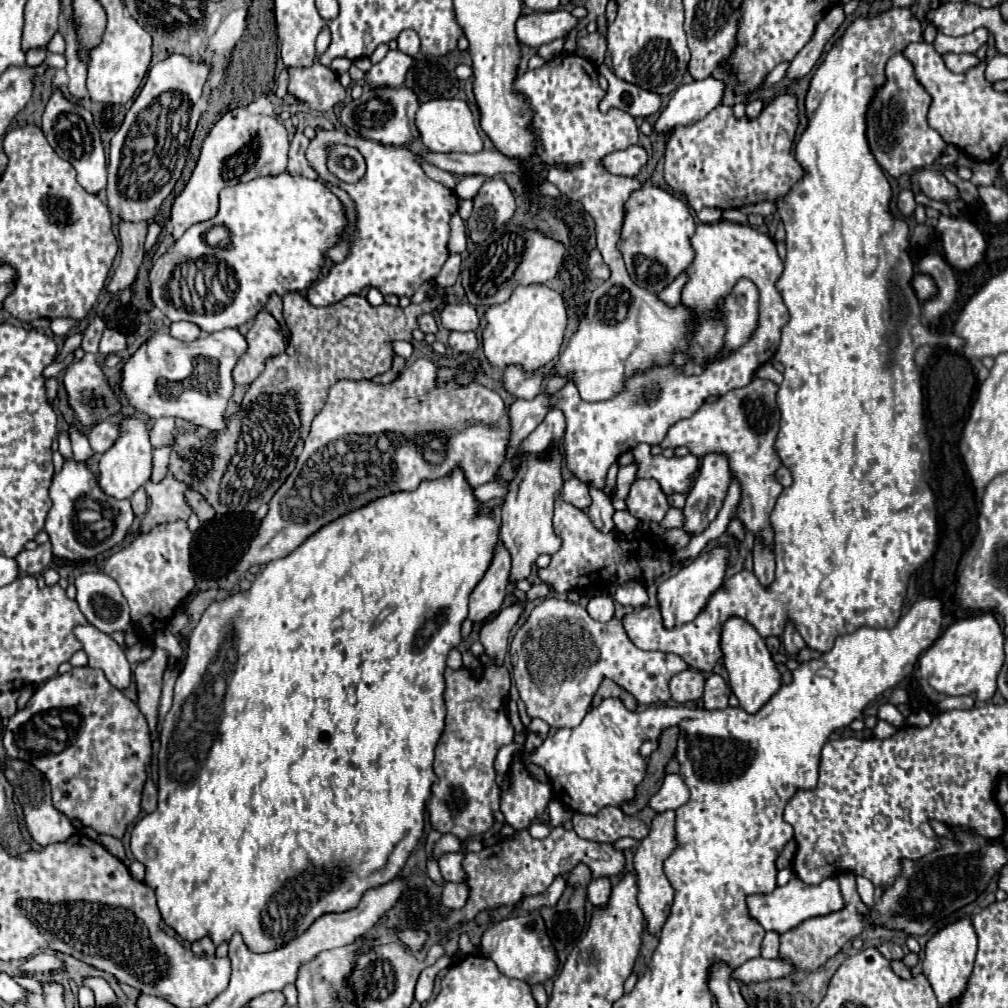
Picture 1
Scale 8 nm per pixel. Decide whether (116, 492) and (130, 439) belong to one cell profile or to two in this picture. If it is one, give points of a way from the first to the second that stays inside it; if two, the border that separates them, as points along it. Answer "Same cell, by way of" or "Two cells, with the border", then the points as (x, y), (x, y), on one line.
Same cell, by way of (133, 452)

